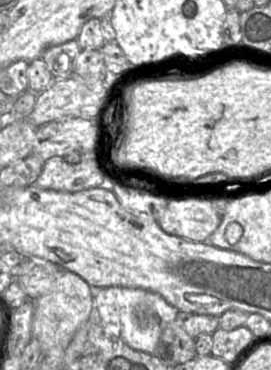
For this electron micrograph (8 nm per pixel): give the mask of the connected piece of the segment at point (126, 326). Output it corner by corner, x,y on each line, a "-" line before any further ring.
110,286
94,289
95,309
105,330
134,350
154,353
165,328
176,320
179,310
160,294
141,288

